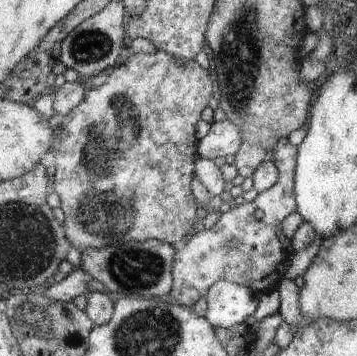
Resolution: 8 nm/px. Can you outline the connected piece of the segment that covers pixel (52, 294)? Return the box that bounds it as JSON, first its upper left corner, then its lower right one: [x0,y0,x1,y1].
[42,267,93,302]

